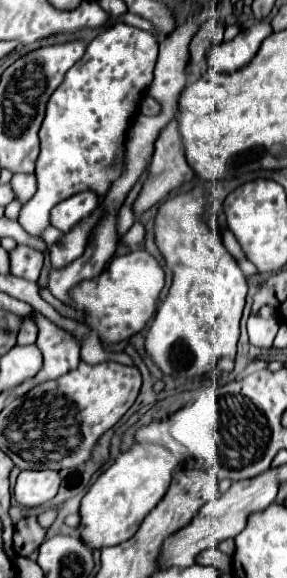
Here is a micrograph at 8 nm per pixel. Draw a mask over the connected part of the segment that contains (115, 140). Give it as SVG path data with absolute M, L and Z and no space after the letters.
M116 23L114 29L106 29L104 33L96 35L92 43L88 43L84 57L74 65L74 69L68 69L62 85L54 91L54 95L48 101L46 117L40 127L40 155L34 171L38 191L20 209L18 223L22 223L22 227L30 235L40 237L40 231L50 225L50 209L58 205L62 199L68 199L74 193L86 189L94 189L98 195L106 195L110 183L114 181L114 173L110 167L120 153L120 145L124 145L134 115L138 113L138 101L152 81L156 57L158 41L152 35L148 35L148 31L138 31L132 25Z

